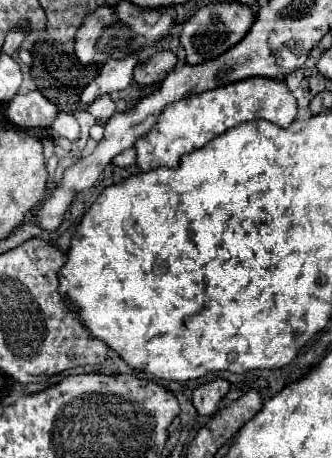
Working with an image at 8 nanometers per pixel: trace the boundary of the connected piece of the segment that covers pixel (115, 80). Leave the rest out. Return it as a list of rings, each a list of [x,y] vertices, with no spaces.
[[[129,54],[129,58],[123,58],[123,60],[105,62],[99,76],[83,90],[81,106],[87,106],[97,96],[125,90],[133,80],[135,64],[137,64],[137,54]]]

